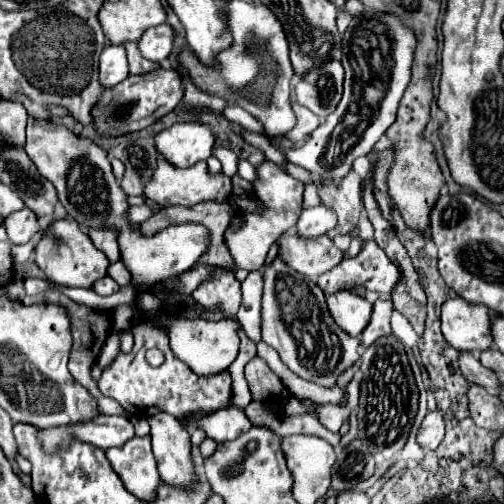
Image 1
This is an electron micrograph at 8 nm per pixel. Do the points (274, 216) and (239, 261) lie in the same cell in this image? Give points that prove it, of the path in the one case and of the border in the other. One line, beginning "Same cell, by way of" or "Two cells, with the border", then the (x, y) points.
Same cell, by way of (272, 230)

